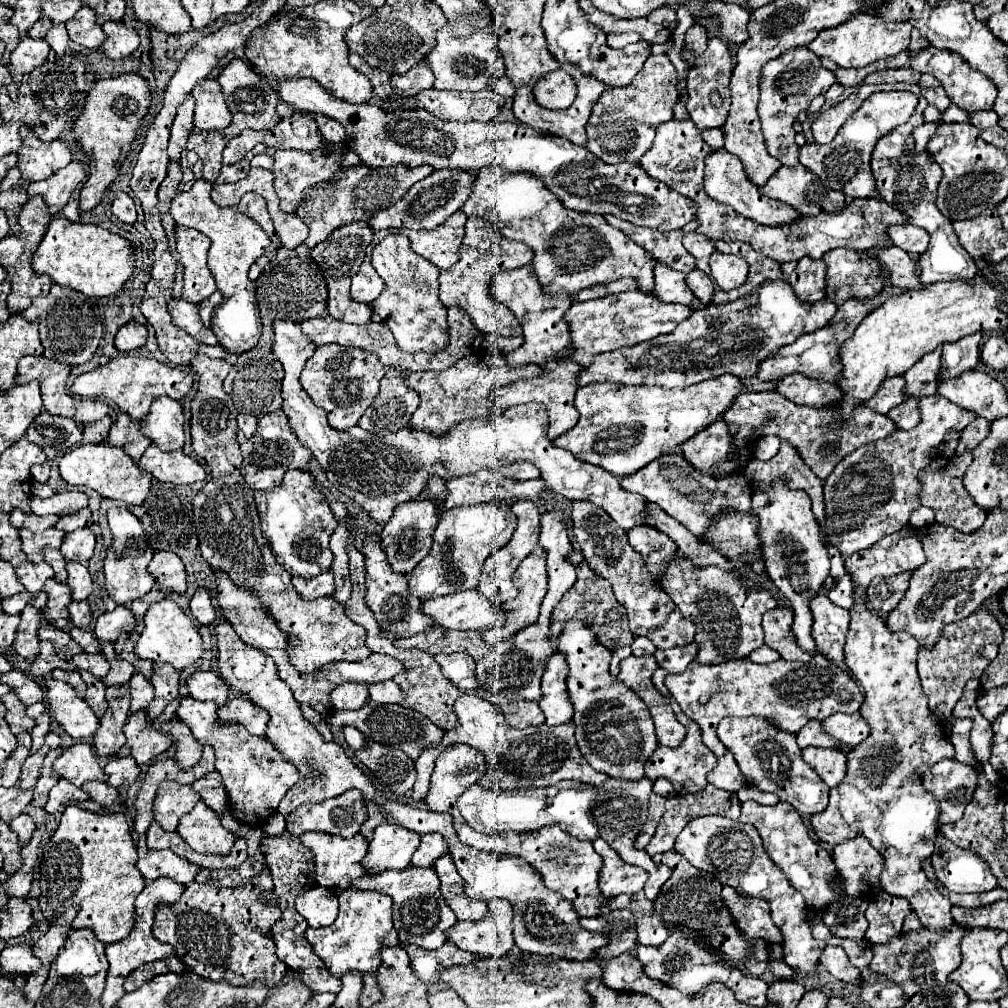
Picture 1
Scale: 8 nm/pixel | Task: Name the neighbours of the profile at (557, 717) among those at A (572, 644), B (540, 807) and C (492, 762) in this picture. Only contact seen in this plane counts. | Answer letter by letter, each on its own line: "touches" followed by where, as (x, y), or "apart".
A: touches (566, 684)
B: apart
C: touches (557, 724)

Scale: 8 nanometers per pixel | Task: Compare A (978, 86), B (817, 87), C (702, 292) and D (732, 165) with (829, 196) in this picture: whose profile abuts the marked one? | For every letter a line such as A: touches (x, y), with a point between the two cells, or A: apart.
A: apart
B: touches (790, 165)
C: apart
D: touches (778, 200)

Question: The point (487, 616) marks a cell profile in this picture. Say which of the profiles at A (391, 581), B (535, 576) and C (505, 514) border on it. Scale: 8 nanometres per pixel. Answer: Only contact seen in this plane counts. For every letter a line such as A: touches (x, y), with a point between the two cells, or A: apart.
A: touches (427, 614)
B: touches (498, 625)
C: touches (449, 594)

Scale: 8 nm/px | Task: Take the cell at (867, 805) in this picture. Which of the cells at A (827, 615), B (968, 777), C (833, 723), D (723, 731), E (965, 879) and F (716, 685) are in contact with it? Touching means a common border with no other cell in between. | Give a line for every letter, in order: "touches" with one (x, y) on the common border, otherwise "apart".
A: touches (845, 639)
B: touches (928, 791)
C: touches (868, 733)
D: touches (826, 805)
E: touches (934, 841)
F: touches (859, 686)

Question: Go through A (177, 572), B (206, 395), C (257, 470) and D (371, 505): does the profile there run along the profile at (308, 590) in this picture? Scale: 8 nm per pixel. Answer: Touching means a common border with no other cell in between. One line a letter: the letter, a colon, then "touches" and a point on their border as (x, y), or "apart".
A: apart
B: touches (302, 595)
C: apart
D: apart

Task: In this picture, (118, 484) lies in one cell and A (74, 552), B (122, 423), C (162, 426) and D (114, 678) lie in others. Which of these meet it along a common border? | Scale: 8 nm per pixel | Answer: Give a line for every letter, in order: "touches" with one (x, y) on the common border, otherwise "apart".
A: apart
B: touches (124, 450)
C: apart
D: apart

